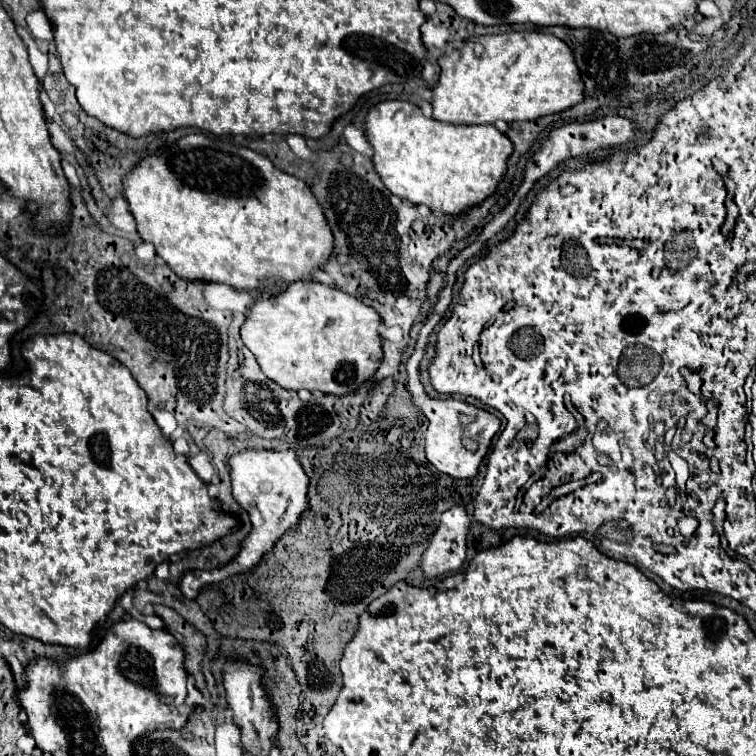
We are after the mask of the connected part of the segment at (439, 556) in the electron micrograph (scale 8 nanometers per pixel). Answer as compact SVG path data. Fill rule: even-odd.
M465 506L449 508L441 516L441 524L421 560L427 578L435 578L443 572L453 572L463 566L469 528L471 518Z

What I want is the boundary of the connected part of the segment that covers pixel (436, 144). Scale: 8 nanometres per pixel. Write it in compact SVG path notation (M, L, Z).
M385 100L369 108L365 116L365 136L373 148L373 168L387 186L387 190L399 198L407 198L413 204L425 204L439 214L461 214L469 206L483 202L491 196L507 170L507 158L511 156L511 142L495 126L459 126L445 124L421 114L419 106L405 100Z

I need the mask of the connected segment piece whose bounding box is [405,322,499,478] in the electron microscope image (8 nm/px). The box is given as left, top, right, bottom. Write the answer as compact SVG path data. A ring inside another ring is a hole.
M427 322L423 324L423 328L419 330L413 354L409 356L409 362L405 364L405 368L409 368L409 380L407 380L407 390L411 392L411 400L413 404L425 414L425 418L429 420L427 432L425 432L425 450L427 450L427 460L443 474L449 474L453 478L473 478L479 470L479 464L483 462L491 438L495 436L495 432L499 430L499 418L491 416L489 412L471 406L467 402L461 400L433 400L425 394L423 384L419 380L419 360L423 358L425 352L425 344L429 338L429 332L435 326L427 326Z

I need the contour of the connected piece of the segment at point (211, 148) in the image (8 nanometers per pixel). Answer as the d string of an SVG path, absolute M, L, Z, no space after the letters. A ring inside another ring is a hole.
M189 134L179 138L175 144L161 148L157 152L153 152L151 156L145 156L139 164L135 164L135 168L123 178L123 196L129 204L129 210L137 222L137 232L141 236L143 242L151 242L157 250L157 254L167 262L167 266L181 278L187 280L197 280L197 282L223 282L229 284L233 288L245 288L245 290L255 290L255 288L267 288L273 290L271 294L283 290L287 284L295 282L295 280L309 280L311 278L311 270L313 268L321 268L321 264L325 264L325 260L331 256L333 252L333 234L331 228L327 226L327 220L323 218L323 212L313 196L313 192L309 190L309 186L291 176L285 174L281 170L277 170L269 158L265 158L263 154L257 154L249 148L243 146L235 146L231 142L223 142L219 138L211 138L205 134Z

